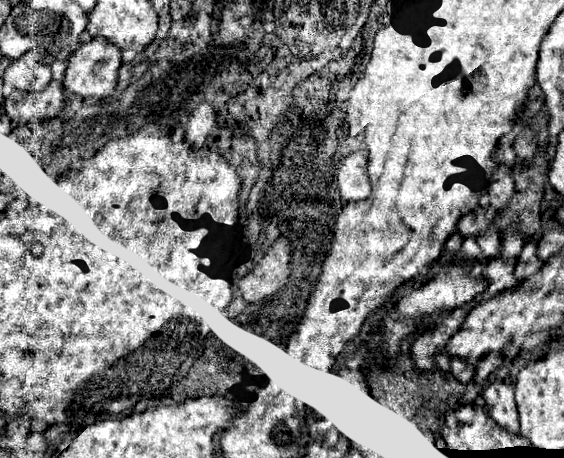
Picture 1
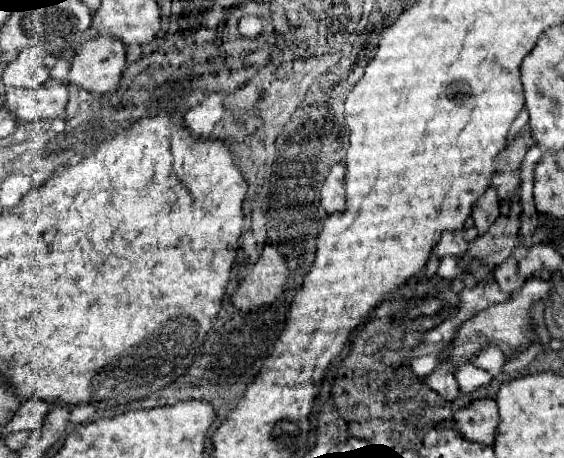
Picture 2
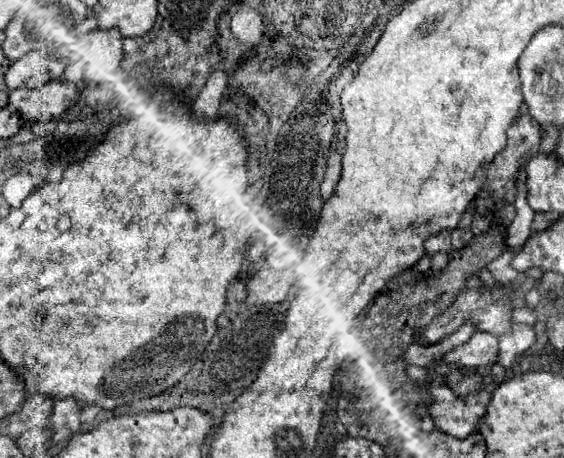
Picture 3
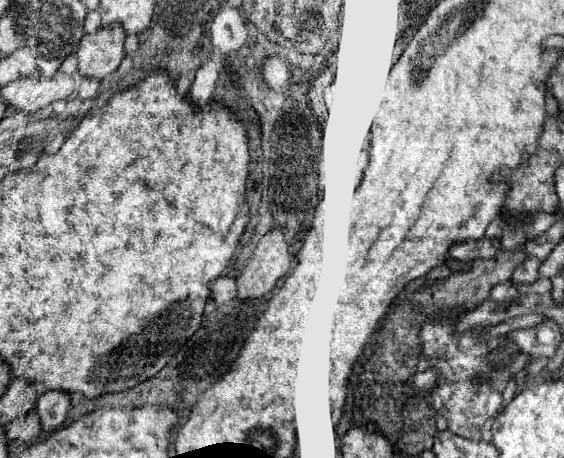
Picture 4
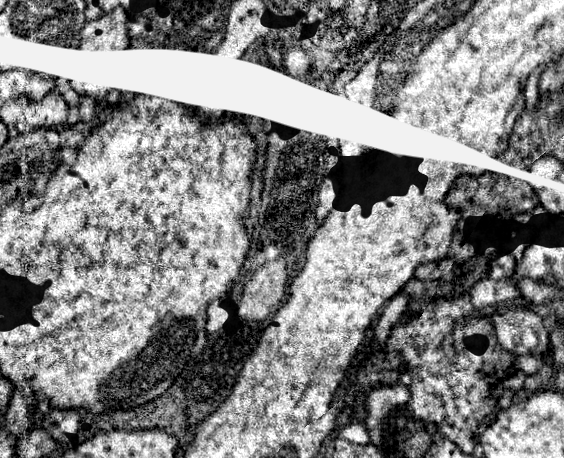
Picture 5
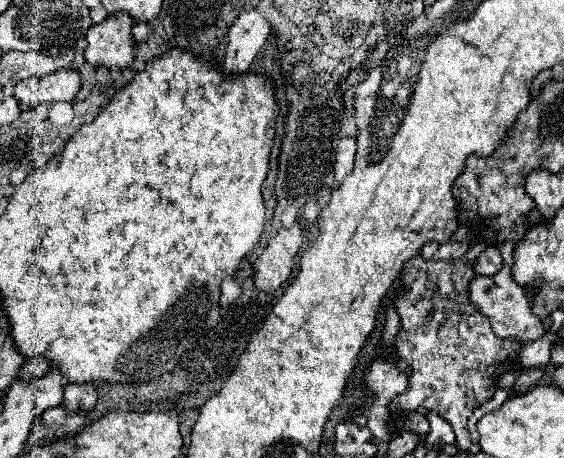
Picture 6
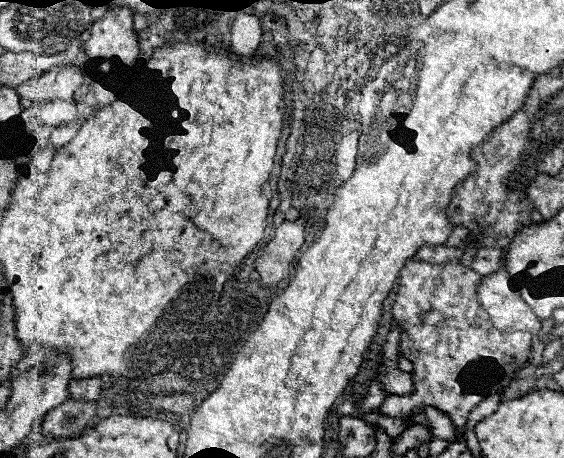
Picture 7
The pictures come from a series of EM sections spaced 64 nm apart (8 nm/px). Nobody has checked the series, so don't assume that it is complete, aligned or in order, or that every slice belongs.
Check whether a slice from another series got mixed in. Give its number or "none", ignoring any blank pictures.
none

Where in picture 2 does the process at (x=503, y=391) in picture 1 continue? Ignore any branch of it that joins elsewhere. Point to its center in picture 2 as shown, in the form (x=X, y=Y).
(x=478, y=423)

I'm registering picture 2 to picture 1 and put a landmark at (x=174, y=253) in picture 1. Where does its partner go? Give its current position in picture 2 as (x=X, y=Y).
(x=178, y=252)

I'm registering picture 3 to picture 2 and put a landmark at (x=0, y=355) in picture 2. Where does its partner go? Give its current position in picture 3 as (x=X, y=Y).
(x=4, y=359)

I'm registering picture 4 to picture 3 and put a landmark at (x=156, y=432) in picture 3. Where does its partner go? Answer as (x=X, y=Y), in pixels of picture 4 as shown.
(x=132, y=426)

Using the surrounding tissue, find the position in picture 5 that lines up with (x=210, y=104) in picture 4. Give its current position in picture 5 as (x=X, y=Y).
(x=212, y=137)

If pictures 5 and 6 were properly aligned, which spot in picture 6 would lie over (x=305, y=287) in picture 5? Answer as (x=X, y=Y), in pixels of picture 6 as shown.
(x=318, y=258)

